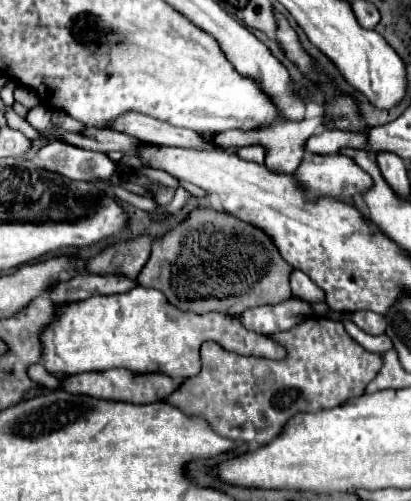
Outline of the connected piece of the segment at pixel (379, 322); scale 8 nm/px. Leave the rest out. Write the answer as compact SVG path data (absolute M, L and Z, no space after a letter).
M359 311L353 315L353 321L371 335L383 335L387 329L387 321L383 315L377 315L372 311Z

